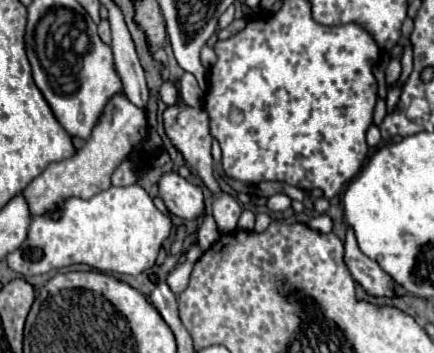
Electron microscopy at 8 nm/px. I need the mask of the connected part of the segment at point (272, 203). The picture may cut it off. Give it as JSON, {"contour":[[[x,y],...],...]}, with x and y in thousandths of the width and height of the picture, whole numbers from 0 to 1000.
{"contour":[[[641,544],[641,550],[631,550],[631,555],[618,555],[613,589],[618,589],[622,601],[650,601],[650,595],[668,589],[668,561],[664,561],[659,550],[650,550],[650,544]]]}

